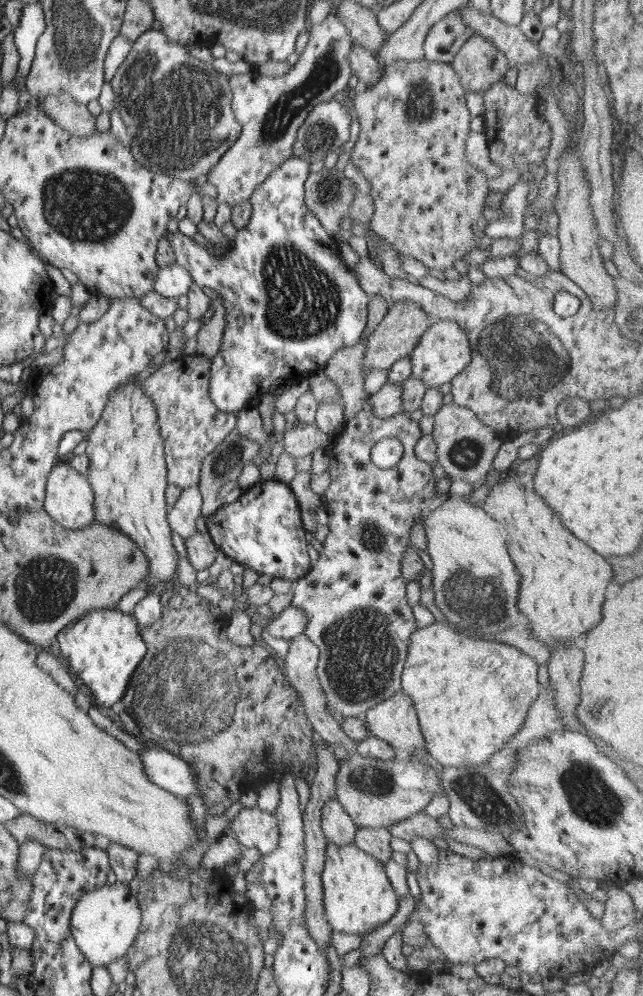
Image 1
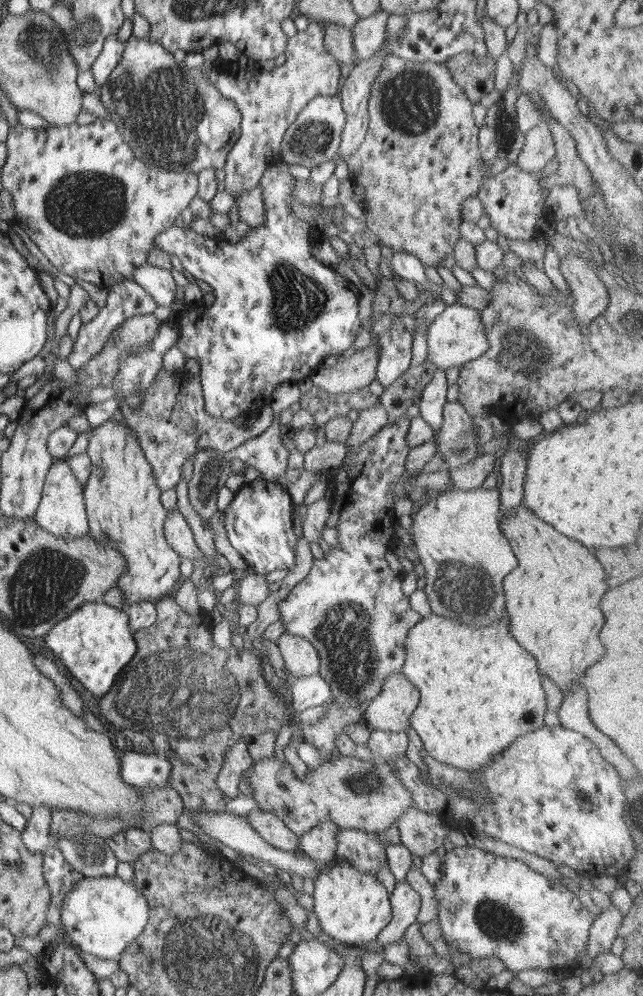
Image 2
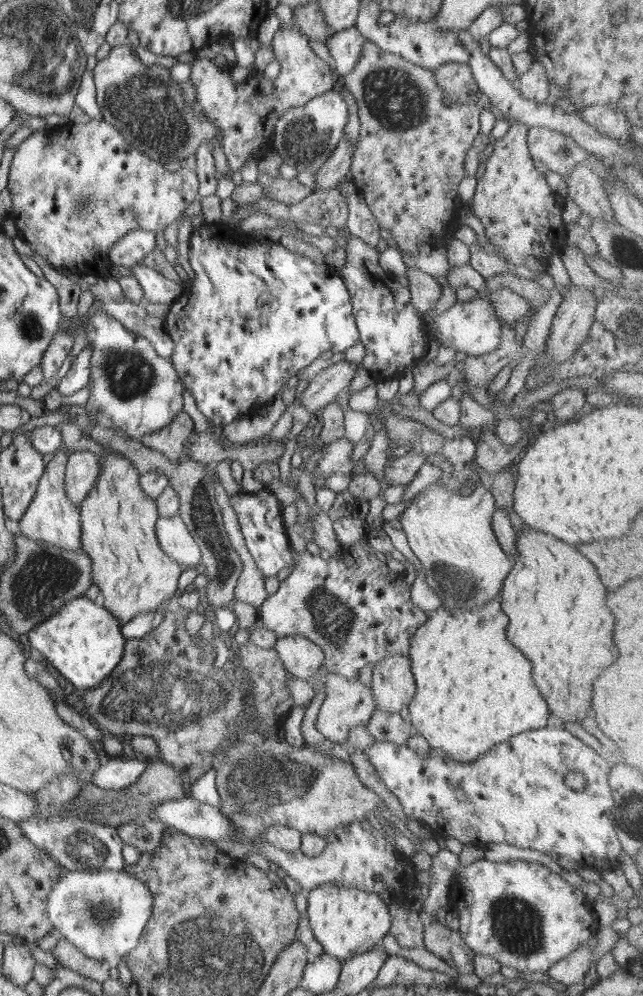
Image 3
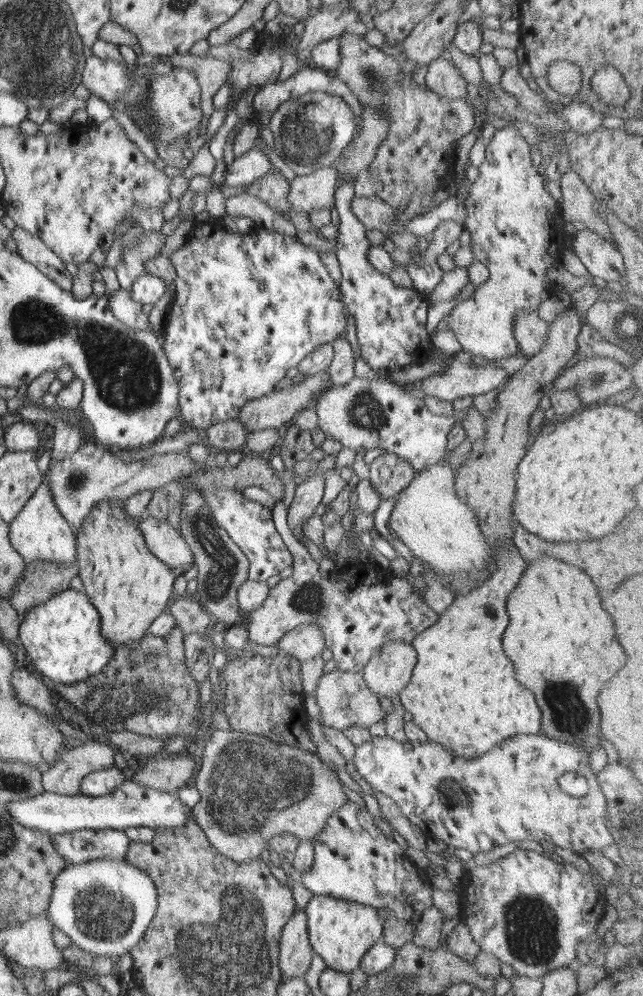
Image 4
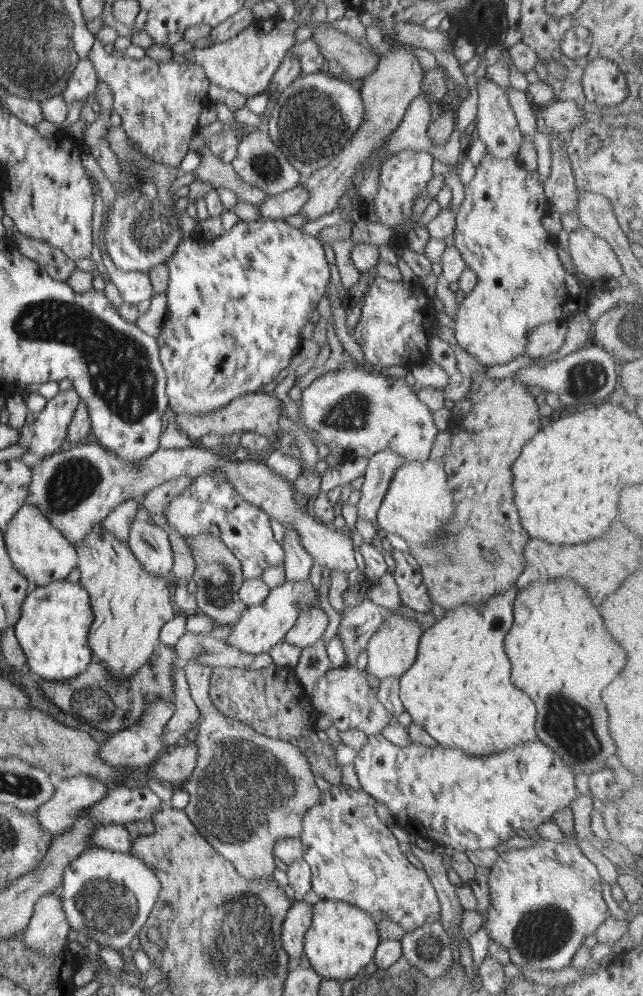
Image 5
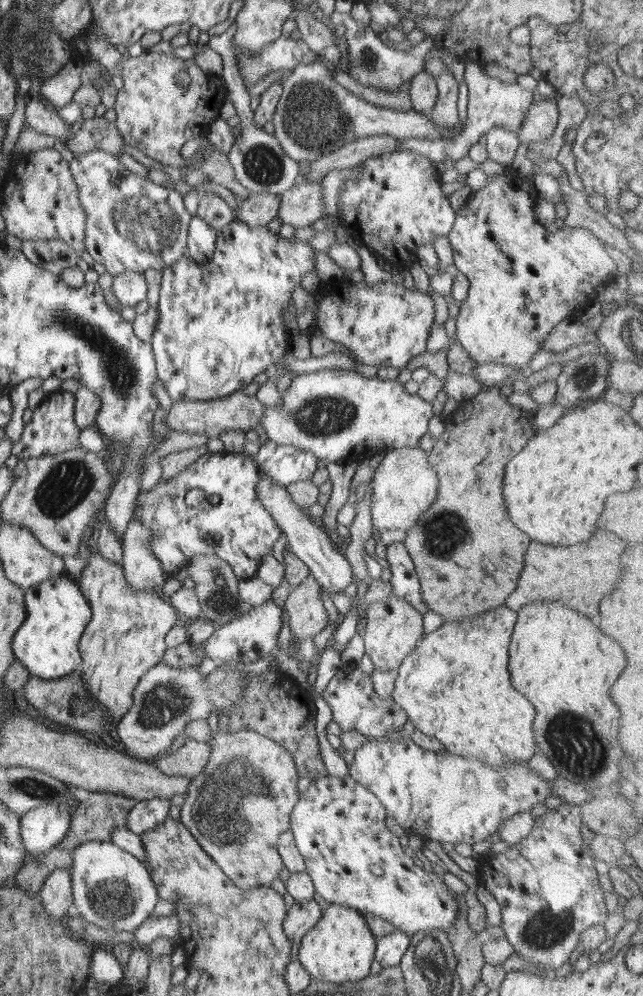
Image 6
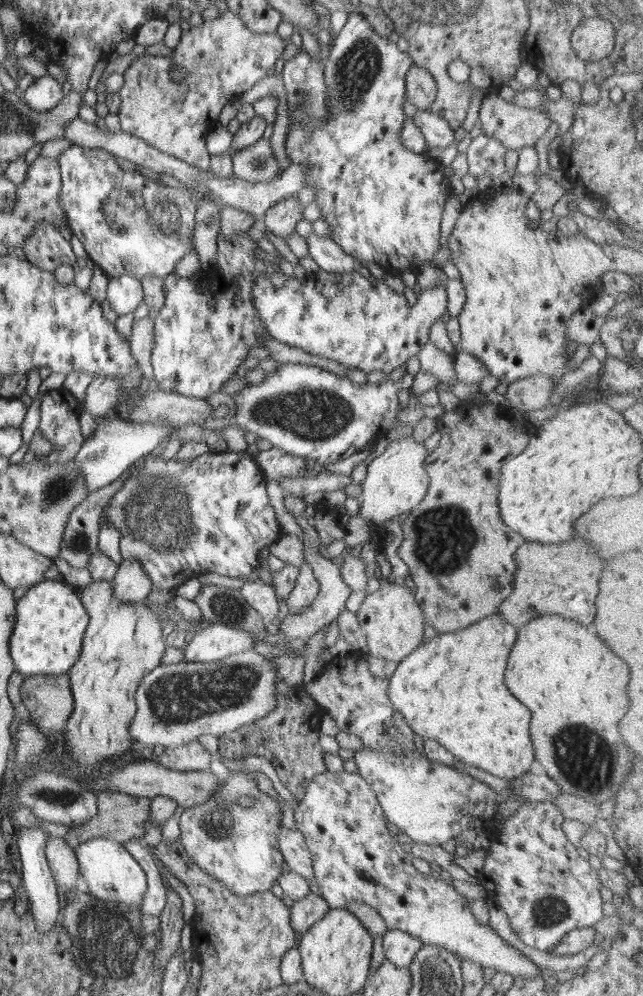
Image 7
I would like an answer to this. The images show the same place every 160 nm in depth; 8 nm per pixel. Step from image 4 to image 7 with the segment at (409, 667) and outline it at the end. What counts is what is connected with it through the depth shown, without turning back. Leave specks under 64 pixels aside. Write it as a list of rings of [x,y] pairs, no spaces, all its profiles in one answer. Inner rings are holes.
[[[391,581],[383,582],[383,585],[378,590],[366,595],[356,614],[361,629],[366,634],[368,654],[371,656],[377,656],[387,661],[390,660],[399,663],[424,641],[425,614],[423,610],[420,610],[419,602],[416,602],[415,593],[411,588],[402,584],[396,584]]]

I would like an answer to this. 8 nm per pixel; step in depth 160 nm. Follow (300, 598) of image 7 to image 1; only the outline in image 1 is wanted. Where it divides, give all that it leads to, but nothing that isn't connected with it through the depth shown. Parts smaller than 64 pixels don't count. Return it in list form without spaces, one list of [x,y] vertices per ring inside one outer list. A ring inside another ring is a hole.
[[[304,634],[289,641],[289,649],[284,657],[283,672],[289,681],[291,688],[299,694],[303,702],[304,712],[317,739],[327,743],[334,748],[345,748],[350,753],[357,752],[357,741],[341,729],[341,724],[332,717],[327,706],[328,700],[325,692],[320,688],[318,682],[317,662],[319,661],[319,648]]]

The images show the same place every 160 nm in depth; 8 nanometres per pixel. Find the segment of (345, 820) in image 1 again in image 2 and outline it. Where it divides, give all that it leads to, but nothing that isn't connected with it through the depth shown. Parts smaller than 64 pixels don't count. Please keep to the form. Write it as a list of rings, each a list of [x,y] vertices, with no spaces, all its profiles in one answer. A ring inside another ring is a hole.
[[[324,821],[299,836],[301,848],[312,859],[331,862],[337,849],[337,834],[340,828],[332,821]]]

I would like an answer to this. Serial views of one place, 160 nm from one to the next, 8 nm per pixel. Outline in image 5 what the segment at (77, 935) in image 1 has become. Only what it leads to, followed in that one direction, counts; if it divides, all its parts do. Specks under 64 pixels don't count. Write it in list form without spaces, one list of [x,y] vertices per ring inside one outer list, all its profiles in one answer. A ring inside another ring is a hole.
[[[86,848],[69,865],[65,866],[62,886],[59,890],[62,896],[60,898],[62,909],[71,929],[86,934],[86,937],[90,938],[91,945],[92,940],[98,940],[100,951],[104,944],[104,949],[112,949],[117,955],[121,949],[130,945],[144,927],[159,900],[161,883],[154,871],[130,852],[120,853],[105,848]]]

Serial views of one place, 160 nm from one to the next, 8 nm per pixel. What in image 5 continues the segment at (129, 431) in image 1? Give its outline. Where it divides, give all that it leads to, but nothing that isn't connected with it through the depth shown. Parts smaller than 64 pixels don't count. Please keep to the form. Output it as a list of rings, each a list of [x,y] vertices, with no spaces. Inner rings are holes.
[[[102,522],[92,527],[89,536],[75,550],[79,556],[79,583],[88,591],[94,613],[88,633],[93,660],[100,661],[112,678],[132,678],[160,644],[161,626],[180,613],[168,589],[169,578],[149,573],[132,554],[127,542],[116,540]]]

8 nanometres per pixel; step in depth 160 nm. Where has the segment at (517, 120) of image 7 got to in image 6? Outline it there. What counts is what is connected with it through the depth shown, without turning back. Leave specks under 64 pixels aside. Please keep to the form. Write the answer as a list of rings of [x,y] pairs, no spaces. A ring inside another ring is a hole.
[[[549,98],[533,102],[526,113],[523,125],[516,131],[522,144],[545,141],[557,127],[559,108],[556,99]]]

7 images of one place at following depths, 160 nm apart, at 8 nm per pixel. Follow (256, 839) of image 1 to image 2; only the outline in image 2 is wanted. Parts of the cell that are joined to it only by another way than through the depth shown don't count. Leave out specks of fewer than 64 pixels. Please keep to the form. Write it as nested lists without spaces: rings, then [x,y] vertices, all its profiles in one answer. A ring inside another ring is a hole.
[[[260,808],[252,809],[245,819],[248,824],[269,844],[280,850],[296,851],[298,848],[298,836],[293,830],[268,810]]]

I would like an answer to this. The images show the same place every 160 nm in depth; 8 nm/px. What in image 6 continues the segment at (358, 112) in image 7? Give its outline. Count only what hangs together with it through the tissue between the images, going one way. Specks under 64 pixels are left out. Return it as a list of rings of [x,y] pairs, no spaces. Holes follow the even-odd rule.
[[[350,13],[343,15],[345,16],[344,36],[340,40],[347,46],[346,57],[348,56],[349,73],[356,81],[364,86],[374,86],[379,90],[396,90],[396,88],[400,88],[401,84],[410,81],[415,75],[424,71],[426,54],[434,48],[432,40],[425,38],[424,41],[410,48],[408,52],[394,50],[386,45],[386,42],[369,26],[354,21]],[[409,151],[383,153],[366,158],[365,162],[359,162],[354,167],[360,166],[364,167],[360,181],[354,183],[352,179],[346,179],[341,184],[344,191],[336,193],[336,196],[338,206],[342,209],[341,225],[361,246],[366,246],[373,254],[382,254],[390,246],[392,254],[408,254],[415,259],[419,246],[432,245],[436,238],[450,234],[457,212],[452,210],[448,194],[444,195],[440,173],[428,157]]]

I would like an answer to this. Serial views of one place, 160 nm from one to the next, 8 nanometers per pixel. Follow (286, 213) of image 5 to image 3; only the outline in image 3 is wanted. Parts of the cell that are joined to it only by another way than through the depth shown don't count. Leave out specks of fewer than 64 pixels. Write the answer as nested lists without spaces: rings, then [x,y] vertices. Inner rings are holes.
[[[345,131],[337,142],[336,148],[331,152],[327,161],[314,173],[315,183],[319,190],[338,188],[342,180],[351,170],[353,151],[349,145],[351,142]]]

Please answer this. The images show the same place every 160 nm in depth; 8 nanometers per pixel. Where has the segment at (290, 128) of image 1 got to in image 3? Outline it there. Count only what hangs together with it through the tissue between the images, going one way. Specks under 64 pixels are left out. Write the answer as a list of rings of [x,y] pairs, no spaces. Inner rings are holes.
[[[298,28],[278,29],[271,45],[280,63],[280,73],[274,80],[266,79],[260,72],[234,82],[231,74],[220,72],[213,60],[197,58],[192,65],[189,78],[195,86],[197,101],[208,118],[221,128],[221,145],[230,171],[234,173],[248,160],[263,158],[272,148],[275,126],[283,114],[335,88],[337,75],[334,70],[314,54],[310,39]]]

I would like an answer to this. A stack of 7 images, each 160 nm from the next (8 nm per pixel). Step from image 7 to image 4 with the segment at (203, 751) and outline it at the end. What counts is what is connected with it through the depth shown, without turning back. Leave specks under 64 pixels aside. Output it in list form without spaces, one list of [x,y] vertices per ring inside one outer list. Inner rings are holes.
[[[190,756],[150,760],[144,768],[132,773],[136,784],[162,792],[176,793],[192,776],[196,762]]]

